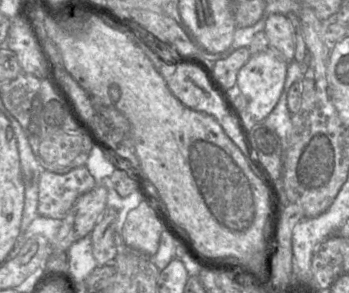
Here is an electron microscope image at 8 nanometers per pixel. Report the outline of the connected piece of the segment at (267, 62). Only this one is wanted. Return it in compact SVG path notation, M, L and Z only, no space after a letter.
M268 48L251 55L239 70L237 84L247 102L251 120L264 122L277 105L283 92L289 62L277 51Z

